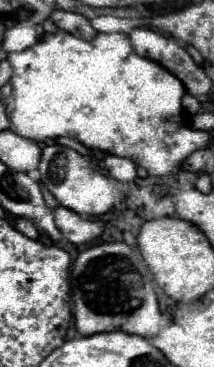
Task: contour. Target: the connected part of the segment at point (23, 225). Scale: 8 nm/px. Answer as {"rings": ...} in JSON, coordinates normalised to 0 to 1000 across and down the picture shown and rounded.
{"rings":[[[84,597],[75,624],[84,624],[93,635],[112,635],[121,646],[140,646],[140,651],[178,651],[178,619],[168,619],[140,597]]]}

